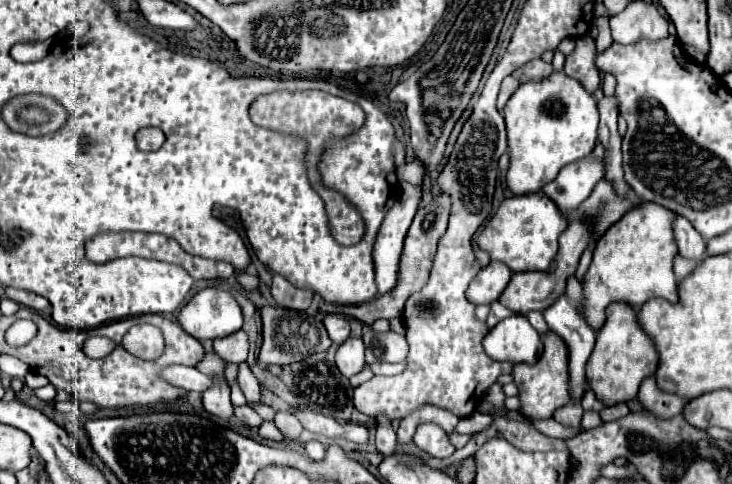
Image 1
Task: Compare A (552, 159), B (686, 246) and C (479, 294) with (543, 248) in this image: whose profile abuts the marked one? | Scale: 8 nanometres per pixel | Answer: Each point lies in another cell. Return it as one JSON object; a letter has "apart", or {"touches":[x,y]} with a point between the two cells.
{"A":{"touches":[525,193]},"B":"apart","C":{"touches":[503,263]}}

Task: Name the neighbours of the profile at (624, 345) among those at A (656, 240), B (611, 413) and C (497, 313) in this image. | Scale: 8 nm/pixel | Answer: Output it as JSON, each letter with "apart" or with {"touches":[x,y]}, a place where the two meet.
{"A":{"touches":[613,302]},"B":{"touches":[616,403]},"C":"apart"}

